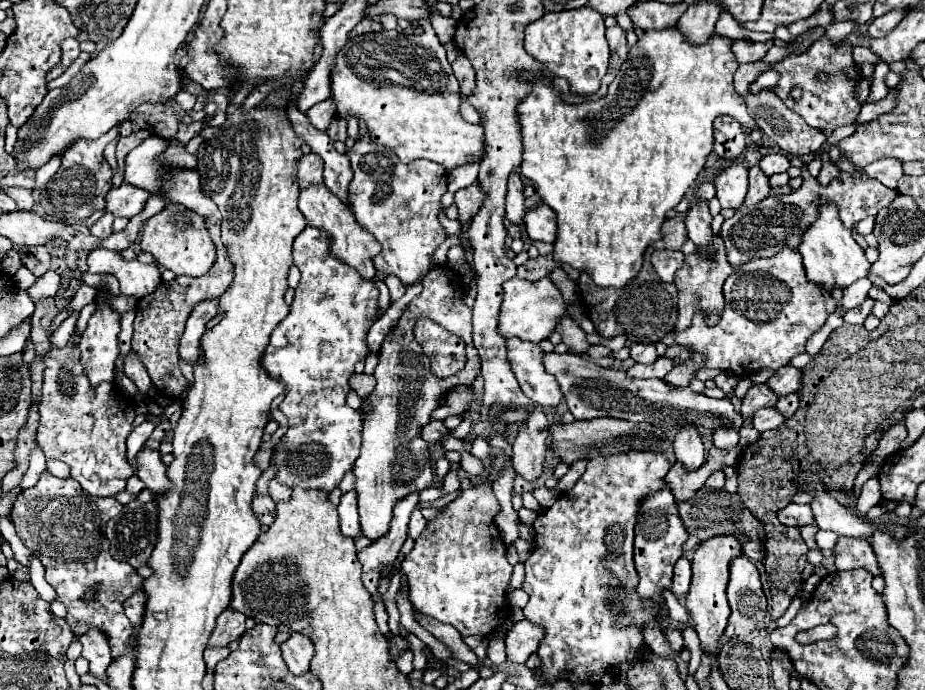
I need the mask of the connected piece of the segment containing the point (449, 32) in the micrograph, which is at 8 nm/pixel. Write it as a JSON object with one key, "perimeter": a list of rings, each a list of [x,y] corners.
{"perimeter":[[[436,12],[430,17],[430,22],[442,45],[446,45],[454,39],[454,31],[456,31],[456,21],[454,19],[440,17],[440,14]]]}

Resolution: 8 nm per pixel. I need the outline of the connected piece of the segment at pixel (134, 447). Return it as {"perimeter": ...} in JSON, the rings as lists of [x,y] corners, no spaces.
{"perimeter":[[[144,421],[142,425],[138,425],[138,427],[134,427],[132,429],[132,433],[128,435],[128,441],[126,441],[126,459],[132,463],[134,459],[136,459],[136,453],[142,449],[142,445],[144,445],[144,441],[150,437],[150,433],[154,431],[154,423],[150,423],[150,421]]]}

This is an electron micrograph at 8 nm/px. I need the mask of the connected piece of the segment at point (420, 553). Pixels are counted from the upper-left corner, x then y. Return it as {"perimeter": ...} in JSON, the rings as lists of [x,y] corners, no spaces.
{"perimeter":[[[480,483],[464,489],[426,523],[412,553],[402,563],[410,585],[410,603],[416,613],[442,623],[454,623],[464,637],[486,637],[500,625],[512,565],[506,559],[506,545],[494,523],[498,511],[500,503],[490,483]]]}

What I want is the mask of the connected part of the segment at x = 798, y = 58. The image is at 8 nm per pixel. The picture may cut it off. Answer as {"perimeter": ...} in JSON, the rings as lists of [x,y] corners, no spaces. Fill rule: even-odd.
{"perimeter":[[[824,33],[804,53],[788,55],[786,59],[782,59],[784,65],[782,65],[782,61],[776,63],[774,69],[780,73],[780,81],[776,83],[776,87],[772,87],[772,91],[786,103],[786,107],[790,107],[794,113],[798,113],[810,127],[816,127],[820,131],[834,131],[844,125],[854,125],[860,115],[860,109],[862,109],[862,105],[854,97],[854,91],[856,91],[862,75],[860,75],[860,67],[854,63],[852,49],[854,47],[850,43],[840,43],[840,45],[832,43],[828,39],[828,35]],[[818,71],[828,71],[832,75],[832,79],[828,83],[818,83],[814,79],[814,75]],[[794,85],[802,87],[802,97],[798,101],[790,99],[790,89]]]}

